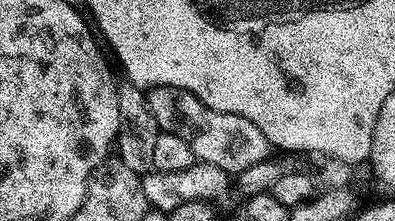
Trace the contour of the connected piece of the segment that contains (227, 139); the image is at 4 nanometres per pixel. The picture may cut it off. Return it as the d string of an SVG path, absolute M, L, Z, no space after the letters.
M152 87L145 94L147 107L155 118L159 132L180 137L192 149L197 162L216 165L224 169L228 176L236 177L244 169L256 165L256 161L271 158L272 148L268 137L264 137L260 129L252 125L252 121L206 107L204 101L184 89Z

